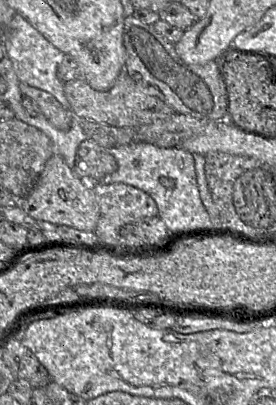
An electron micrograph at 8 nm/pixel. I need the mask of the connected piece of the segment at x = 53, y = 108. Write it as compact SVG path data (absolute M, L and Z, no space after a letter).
M20 83L19 91L22 96L31 98L38 106L40 114L58 130L67 131L72 126L73 113L66 110L51 94Z

